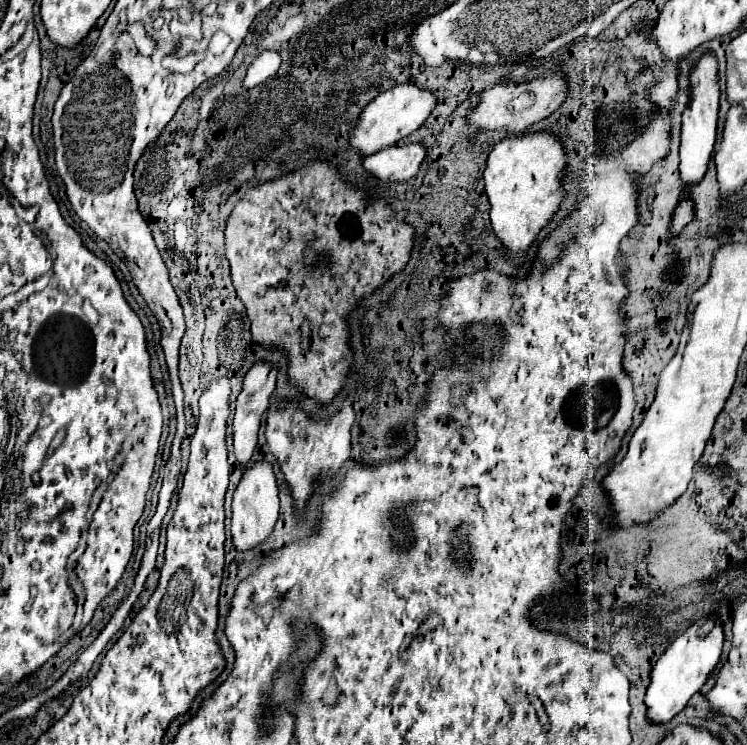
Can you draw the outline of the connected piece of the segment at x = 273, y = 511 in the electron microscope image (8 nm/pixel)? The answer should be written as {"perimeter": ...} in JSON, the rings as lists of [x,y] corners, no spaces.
{"perimeter":[[[258,461],[254,467],[250,467],[232,501],[232,543],[238,551],[248,551],[258,545],[262,545],[274,531],[274,525],[278,521],[280,513],[280,503],[278,503],[278,487],[276,487],[276,477],[272,471],[272,465],[266,461]]]}

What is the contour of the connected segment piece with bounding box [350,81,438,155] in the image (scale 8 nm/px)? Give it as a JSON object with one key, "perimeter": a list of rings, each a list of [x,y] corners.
{"perimeter":[[[414,81],[396,85],[378,95],[370,105],[366,105],[362,117],[358,119],[358,129],[354,129],[354,141],[350,141],[350,145],[356,147],[362,155],[370,155],[376,153],[378,149],[386,149],[394,143],[400,143],[430,117],[436,105],[438,105],[438,95],[432,93],[430,89],[424,89]]]}

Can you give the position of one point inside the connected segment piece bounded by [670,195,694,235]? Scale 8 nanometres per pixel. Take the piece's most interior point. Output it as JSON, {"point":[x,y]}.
{"point":[684,211]}

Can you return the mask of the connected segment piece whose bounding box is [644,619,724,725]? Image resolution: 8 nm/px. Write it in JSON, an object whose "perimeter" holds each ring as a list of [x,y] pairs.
{"perimeter":[[[700,619],[690,629],[686,629],[686,633],[682,633],[664,651],[664,655],[654,663],[652,673],[650,673],[650,685],[648,685],[648,691],[646,691],[646,697],[644,697],[644,703],[648,707],[648,711],[646,711],[648,723],[652,723],[652,725],[668,723],[676,713],[680,713],[686,707],[690,697],[706,683],[708,675],[716,667],[716,663],[720,659],[720,653],[722,653],[722,643],[724,643],[722,625],[716,621],[710,635],[706,639],[698,639],[696,631],[704,623],[706,623],[706,619]]]}

